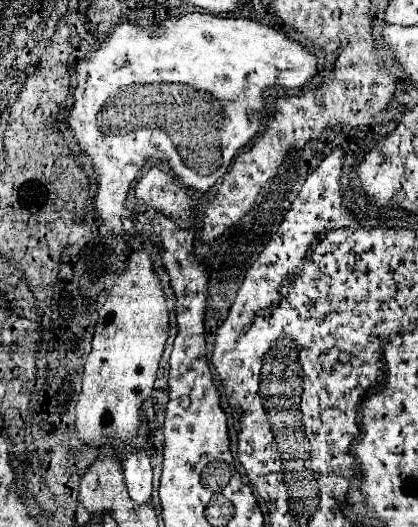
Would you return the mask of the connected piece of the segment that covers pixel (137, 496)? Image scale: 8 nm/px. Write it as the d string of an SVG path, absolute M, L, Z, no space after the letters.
M135 450L123 460L123 476L125 476L125 486L131 500L139 506L149 504L151 490L153 490L151 488L153 472L151 472L149 458L143 450Z

